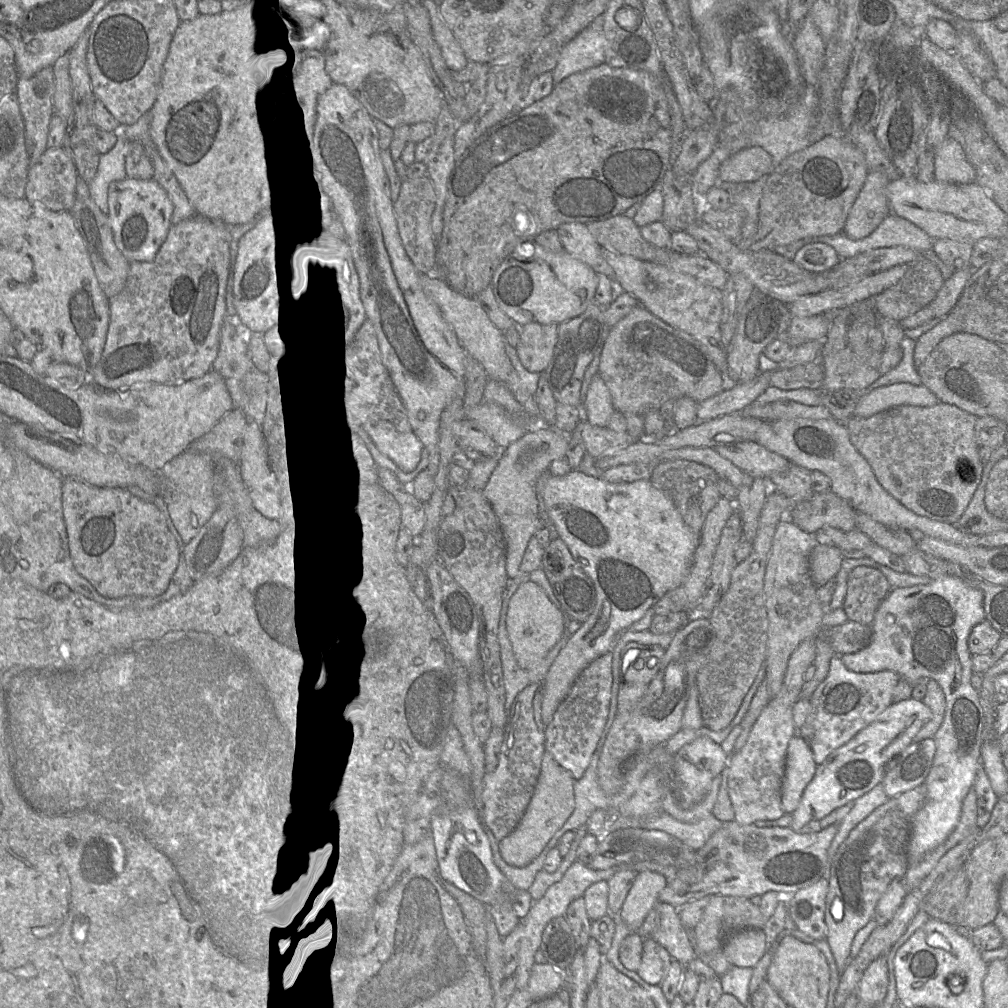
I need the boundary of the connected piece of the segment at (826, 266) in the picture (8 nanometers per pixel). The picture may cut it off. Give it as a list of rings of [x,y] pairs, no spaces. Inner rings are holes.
[[[811,243],[797,251],[793,258],[802,269],[812,273],[822,273],[834,268],[841,259],[835,250],[821,243]]]

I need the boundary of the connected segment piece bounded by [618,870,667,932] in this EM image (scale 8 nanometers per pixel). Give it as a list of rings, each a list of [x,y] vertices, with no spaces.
[[[646,870],[637,874],[618,914],[629,929],[638,932],[666,885],[665,876],[658,872]]]

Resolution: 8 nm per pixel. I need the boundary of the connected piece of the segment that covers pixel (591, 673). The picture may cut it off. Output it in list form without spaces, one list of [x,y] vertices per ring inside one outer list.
[[[607,652],[580,673],[544,731],[545,751],[569,771],[575,781],[584,775],[606,726],[613,683],[612,661],[613,653]]]

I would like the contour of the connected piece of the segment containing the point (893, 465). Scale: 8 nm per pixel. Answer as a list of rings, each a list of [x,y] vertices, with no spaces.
[[[938,403],[931,407],[920,407],[903,405],[893,407],[882,412],[879,412],[871,417],[861,418],[852,417],[845,424],[848,430],[851,443],[857,449],[857,451],[867,460],[871,466],[878,482],[881,486],[895,499],[897,499],[906,508],[912,510],[918,515],[928,517],[936,521],[942,521],[948,524],[953,524],[959,520],[967,509],[982,477],[983,473],[983,461],[981,460],[979,450],[980,446],[975,438],[975,423],[977,416],[962,410],[956,405],[947,403]]]

